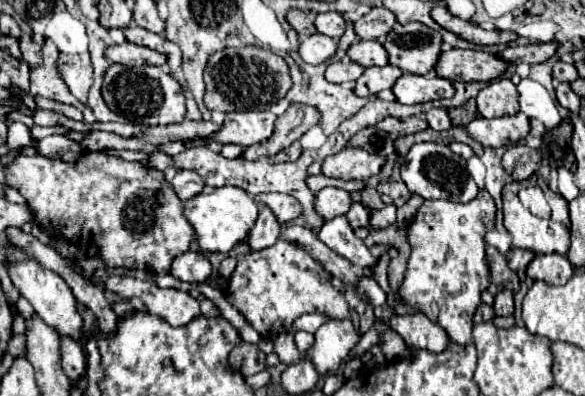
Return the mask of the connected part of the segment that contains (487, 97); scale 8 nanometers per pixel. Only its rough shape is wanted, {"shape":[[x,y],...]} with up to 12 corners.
{"shape":[[492,80],[478,94],[484,118],[520,110],[512,80]]}

